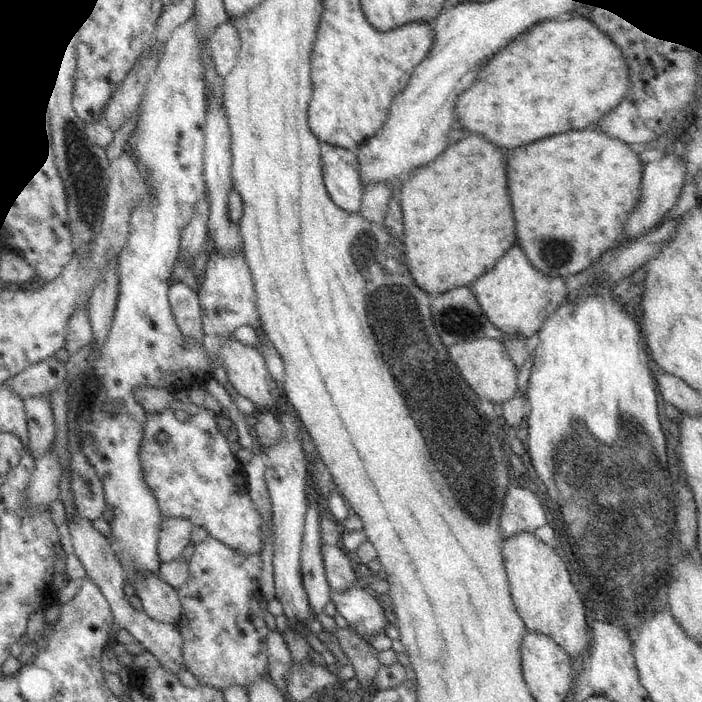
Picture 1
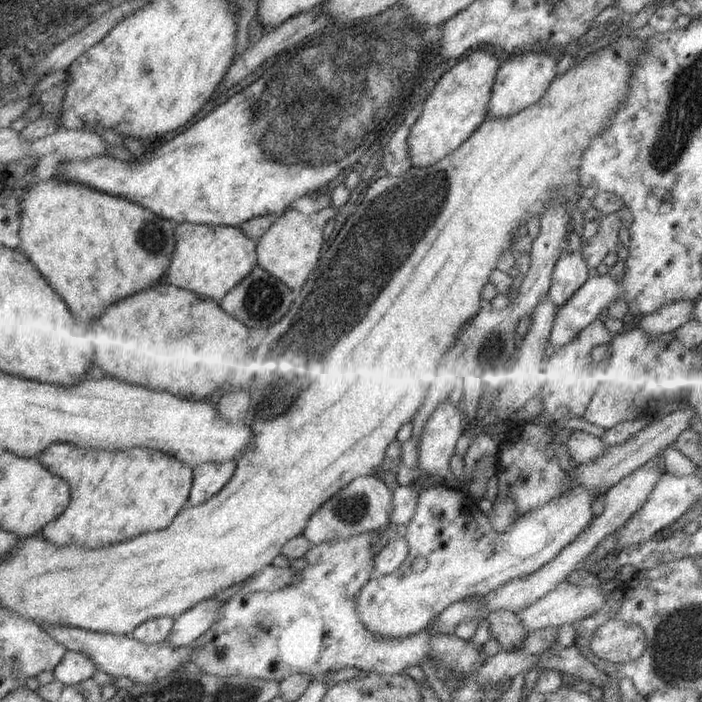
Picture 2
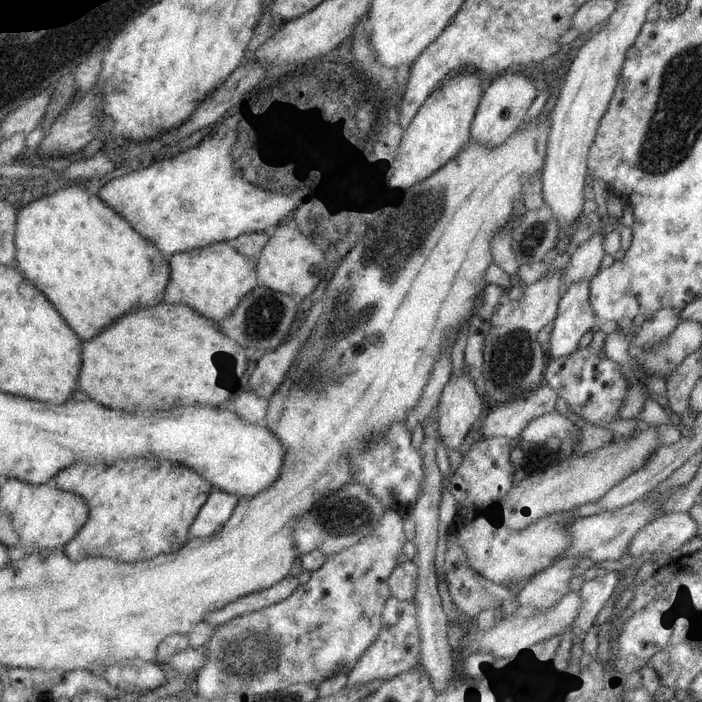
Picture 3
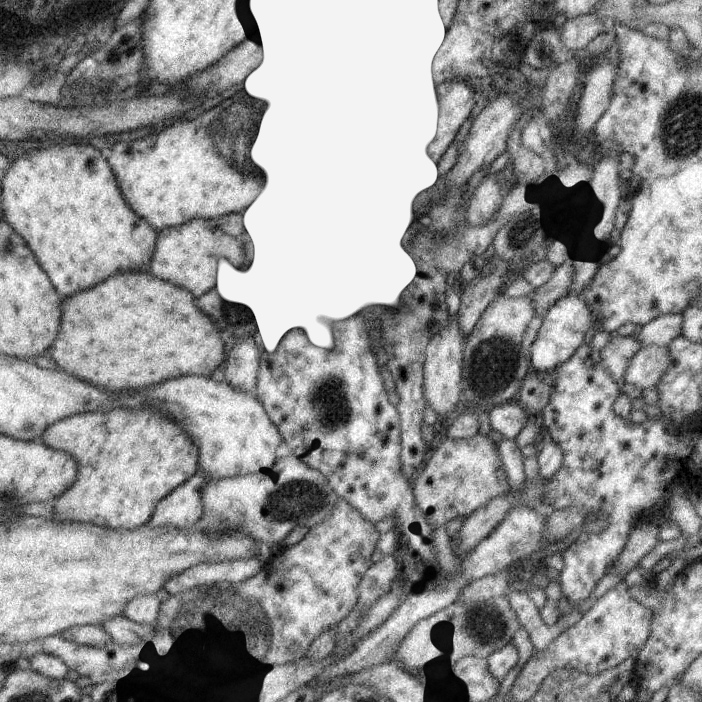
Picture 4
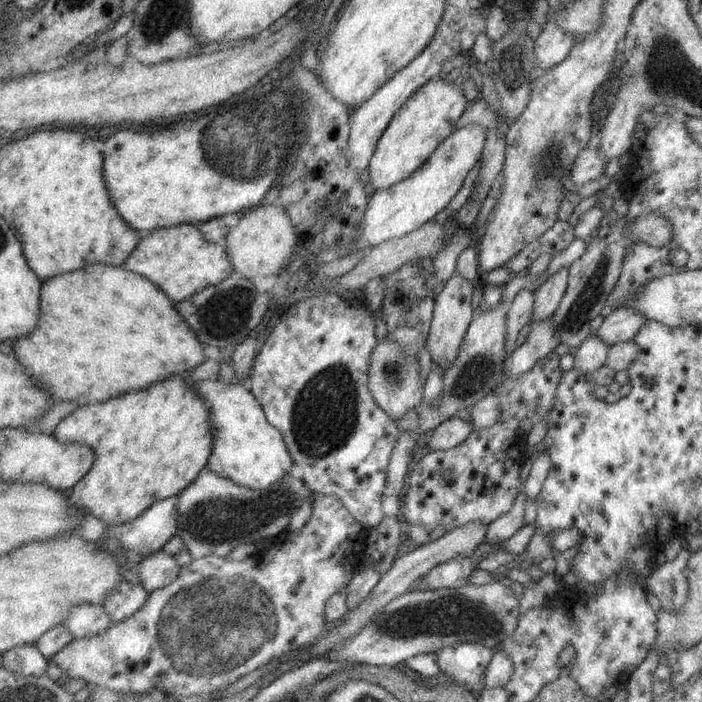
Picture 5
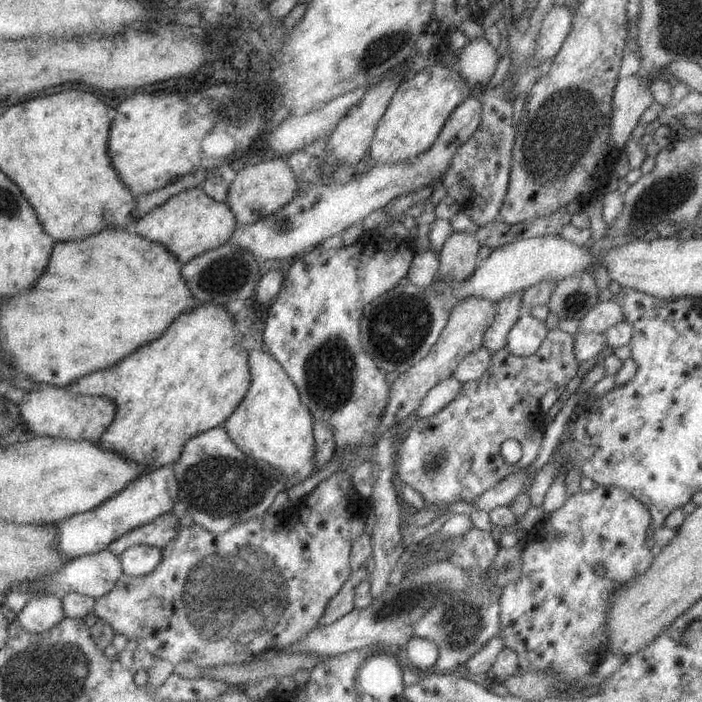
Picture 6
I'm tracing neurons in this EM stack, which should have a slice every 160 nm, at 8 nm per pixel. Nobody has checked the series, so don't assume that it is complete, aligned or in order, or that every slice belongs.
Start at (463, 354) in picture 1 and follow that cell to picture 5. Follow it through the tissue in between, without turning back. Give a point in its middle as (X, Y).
(264, 243)

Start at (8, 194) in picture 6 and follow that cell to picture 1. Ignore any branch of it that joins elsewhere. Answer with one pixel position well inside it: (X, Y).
(559, 77)

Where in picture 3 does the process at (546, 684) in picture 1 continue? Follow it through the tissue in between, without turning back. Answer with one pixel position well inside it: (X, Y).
(507, 98)

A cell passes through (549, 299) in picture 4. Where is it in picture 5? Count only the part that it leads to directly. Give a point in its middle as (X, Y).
(520, 312)

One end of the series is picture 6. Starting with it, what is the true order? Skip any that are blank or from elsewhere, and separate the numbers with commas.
6, 5, 4, 3, 2, 1

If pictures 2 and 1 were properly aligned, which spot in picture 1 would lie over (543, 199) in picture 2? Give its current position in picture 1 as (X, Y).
(422, 609)

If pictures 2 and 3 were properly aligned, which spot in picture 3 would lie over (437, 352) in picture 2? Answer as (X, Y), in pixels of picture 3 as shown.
(453, 357)

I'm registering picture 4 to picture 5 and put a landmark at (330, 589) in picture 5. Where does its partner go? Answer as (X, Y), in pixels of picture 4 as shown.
(330, 600)

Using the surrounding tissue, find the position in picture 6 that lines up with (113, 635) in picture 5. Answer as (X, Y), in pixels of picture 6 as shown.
(137, 599)

